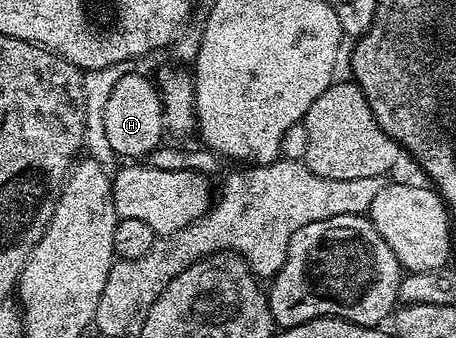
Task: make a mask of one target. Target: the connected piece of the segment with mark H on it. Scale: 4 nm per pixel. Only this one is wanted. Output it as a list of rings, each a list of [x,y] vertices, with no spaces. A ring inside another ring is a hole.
[[[134,71],[122,73],[104,109],[104,126],[108,142],[118,157],[138,161],[150,156],[163,142],[164,136],[162,99],[158,96],[155,80],[151,76],[149,79],[146,75],[137,75]]]

